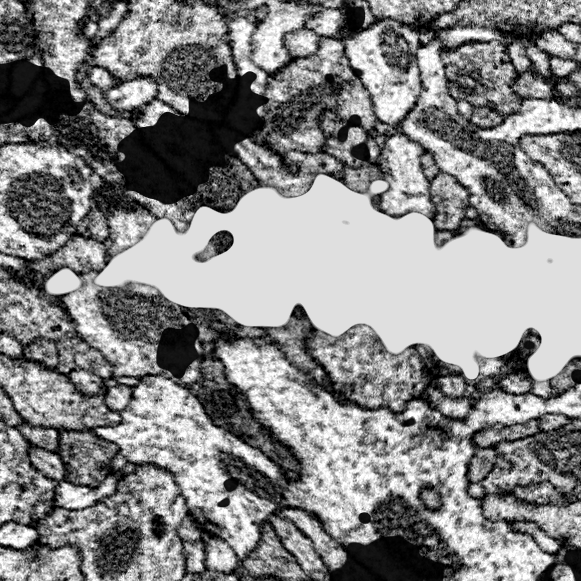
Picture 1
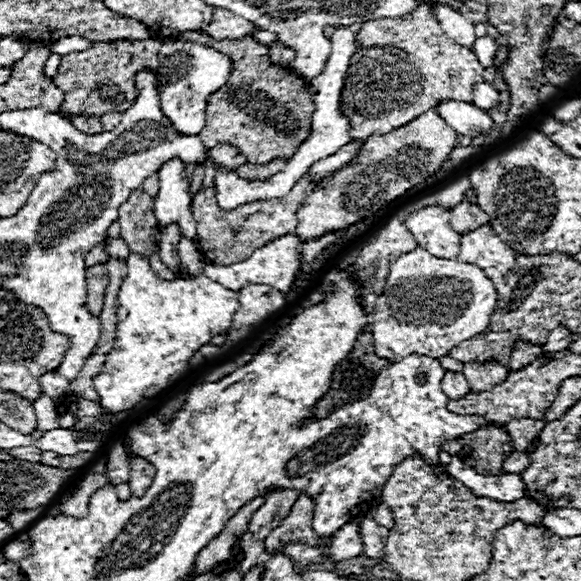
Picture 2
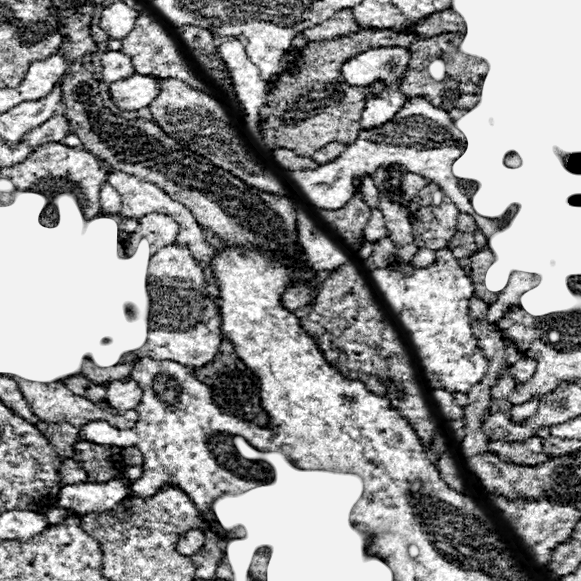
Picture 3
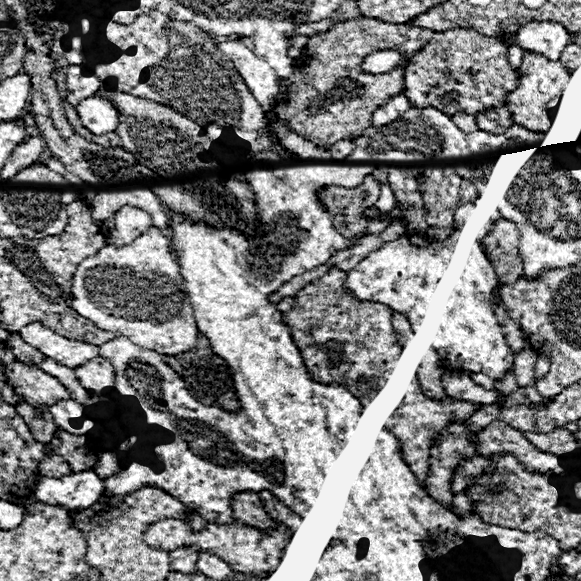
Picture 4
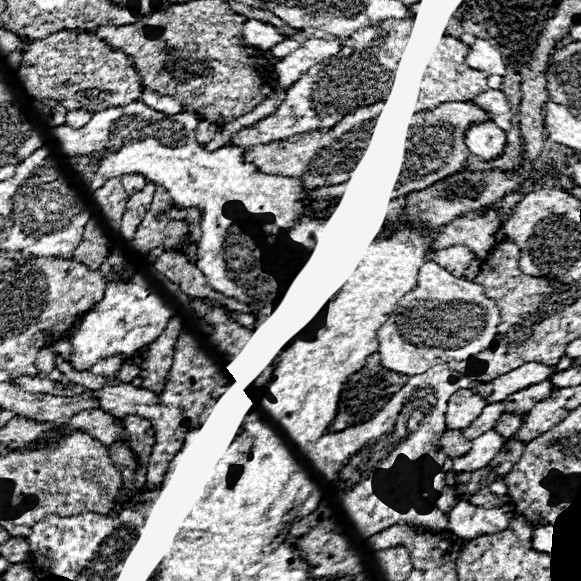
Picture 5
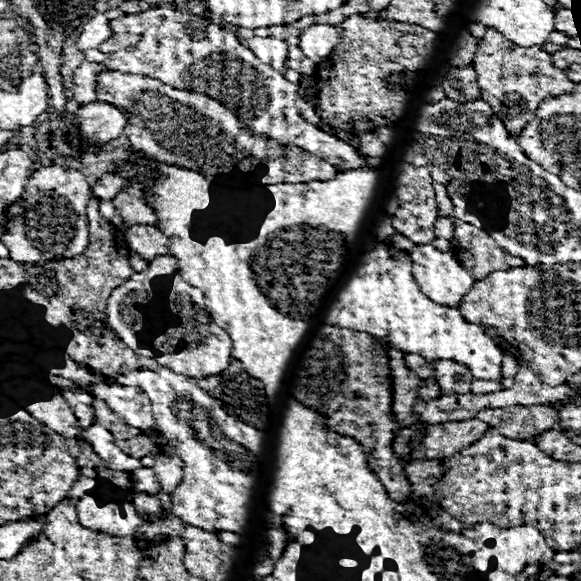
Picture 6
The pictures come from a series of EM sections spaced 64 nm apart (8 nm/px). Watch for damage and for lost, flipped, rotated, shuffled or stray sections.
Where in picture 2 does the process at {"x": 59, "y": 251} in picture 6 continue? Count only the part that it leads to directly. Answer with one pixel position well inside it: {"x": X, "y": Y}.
{"x": 536, "y": 199}

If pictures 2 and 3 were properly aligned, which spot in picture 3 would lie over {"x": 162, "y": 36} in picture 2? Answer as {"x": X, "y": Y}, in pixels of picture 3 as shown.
{"x": 406, "y": 34}

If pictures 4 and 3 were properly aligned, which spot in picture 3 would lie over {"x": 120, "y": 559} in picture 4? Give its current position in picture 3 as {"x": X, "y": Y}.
{"x": 141, "y": 568}

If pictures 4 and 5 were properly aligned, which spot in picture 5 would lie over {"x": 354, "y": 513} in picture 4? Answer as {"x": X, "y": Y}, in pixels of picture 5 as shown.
{"x": 256, "y": 514}

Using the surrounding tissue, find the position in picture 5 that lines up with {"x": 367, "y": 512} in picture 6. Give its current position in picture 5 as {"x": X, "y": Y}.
{"x": 201, "y": 524}

